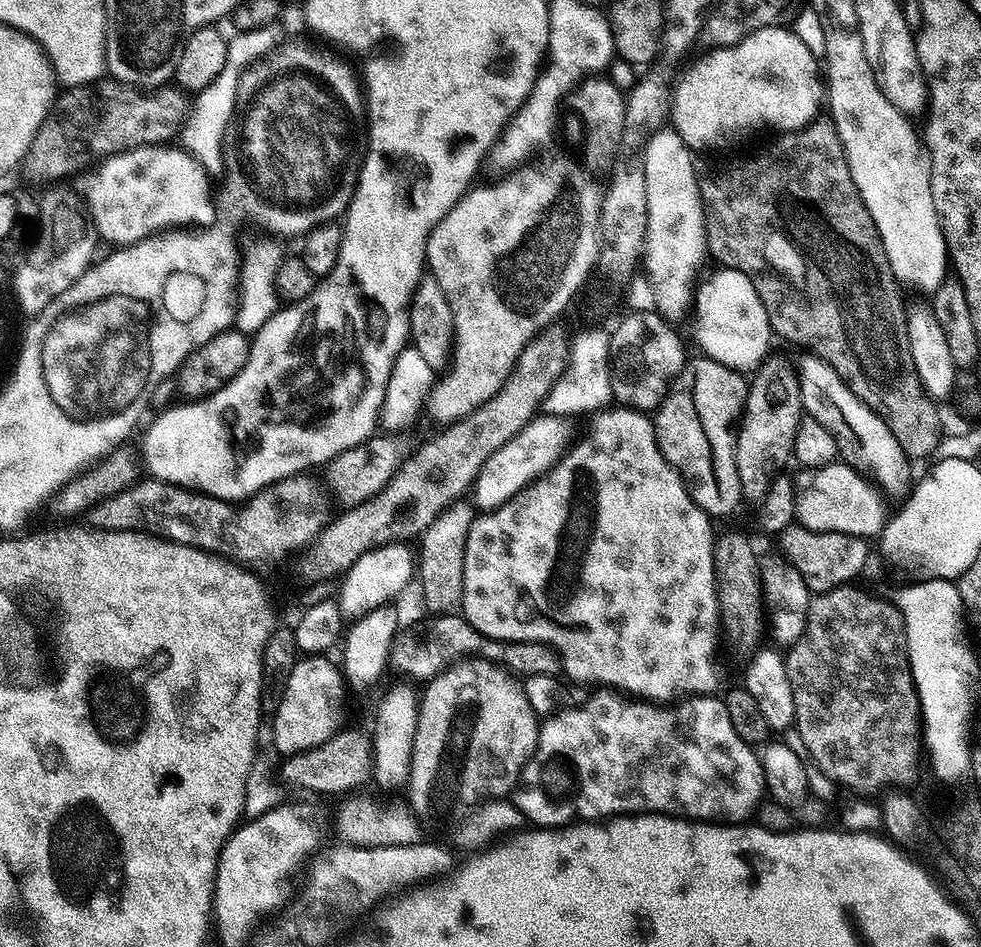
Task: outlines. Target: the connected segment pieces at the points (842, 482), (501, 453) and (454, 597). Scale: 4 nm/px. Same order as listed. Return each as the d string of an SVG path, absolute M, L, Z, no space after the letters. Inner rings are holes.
M837 462L821 468L810 468L795 477L795 523L815 532L841 532L865 538L879 537L886 523L883 497L874 484L848 464Z
M537 414L506 446L494 450L476 476L476 482L470 496L475 507L481 513L492 512L500 508L514 494L518 494L527 484L549 472L573 443L572 432L568 429L569 421L562 416Z
M459 498L444 508L421 535L420 554L418 550L418 580L420 576L422 598L430 610L429 613L433 615L448 614L459 607L464 589L466 538L475 517L473 503Z

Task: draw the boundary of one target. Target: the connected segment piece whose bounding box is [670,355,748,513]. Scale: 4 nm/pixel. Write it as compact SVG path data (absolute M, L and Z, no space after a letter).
M707 355L697 360L689 359L684 369L692 376L692 384L680 384L672 381L672 392L688 392L692 400L692 412L696 412L696 424L704 432L704 444L708 444L708 464L712 464L712 484L716 484L716 496L728 504L735 513L742 504L738 466L736 465L736 430L744 410L744 400L748 397L748 380L741 373L727 368Z

